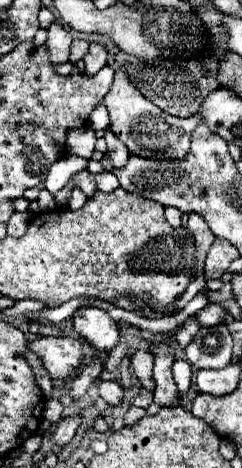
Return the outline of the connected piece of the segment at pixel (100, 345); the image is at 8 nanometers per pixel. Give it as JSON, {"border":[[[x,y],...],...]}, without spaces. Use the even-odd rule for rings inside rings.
{"border":[[[86,307],[74,315],[74,331],[92,347],[94,353],[106,353],[118,343],[116,321],[96,307]]]}

